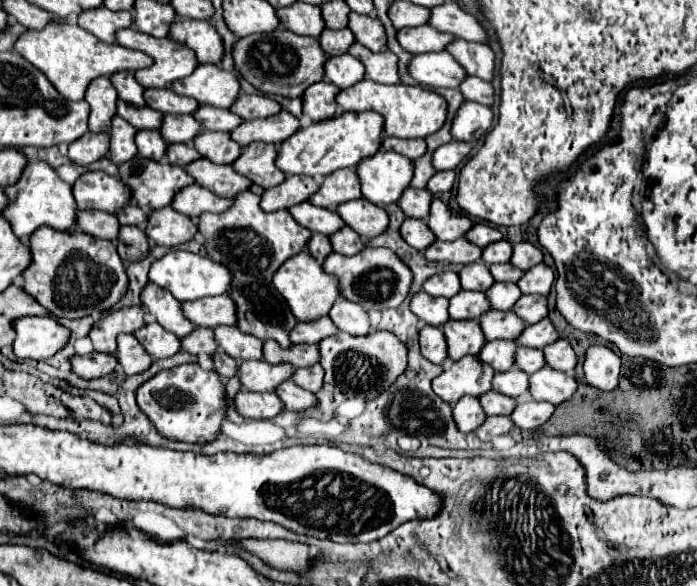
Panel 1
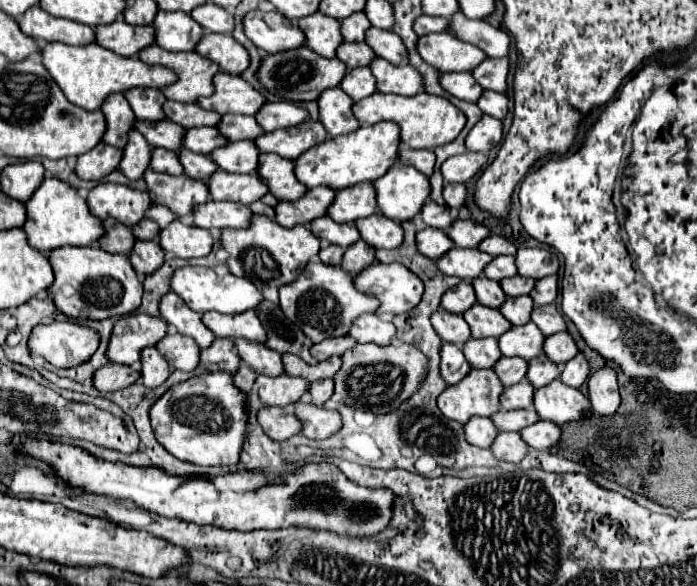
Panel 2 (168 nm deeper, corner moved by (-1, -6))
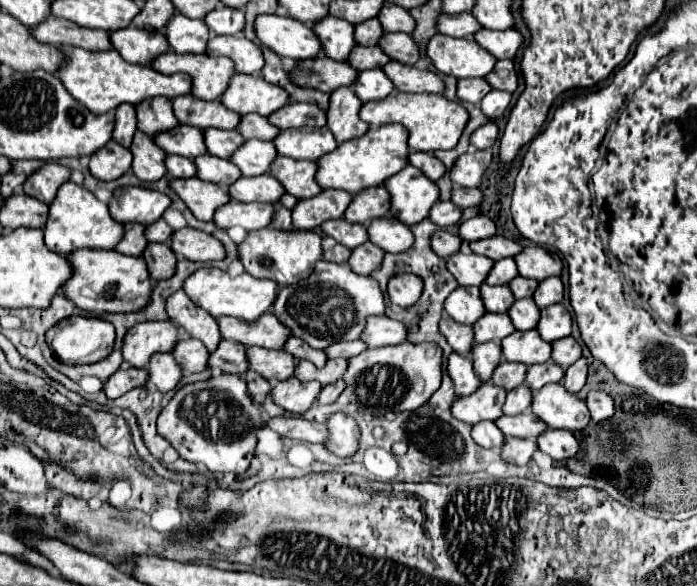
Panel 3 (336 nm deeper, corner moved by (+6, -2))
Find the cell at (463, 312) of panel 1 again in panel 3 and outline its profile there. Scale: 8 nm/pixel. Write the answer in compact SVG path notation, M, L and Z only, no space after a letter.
M485 312L473 326L475 342L501 342L507 334L511 334L515 328L507 314L493 314Z

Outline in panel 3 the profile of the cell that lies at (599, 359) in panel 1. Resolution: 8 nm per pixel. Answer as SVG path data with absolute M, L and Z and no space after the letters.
M591 390L587 394L587 408L591 412L591 418L595 422L601 422L601 420L607 420L609 416L613 416L615 408L613 408L613 398L603 392L603 390Z

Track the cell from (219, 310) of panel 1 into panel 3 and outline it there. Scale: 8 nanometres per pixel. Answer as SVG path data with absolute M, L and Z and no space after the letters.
M271 312L261 314L255 322L243 322L235 318L217 318L219 332L225 340L233 340L245 346L263 346L263 348L283 348L283 342L289 338L287 326L283 326Z

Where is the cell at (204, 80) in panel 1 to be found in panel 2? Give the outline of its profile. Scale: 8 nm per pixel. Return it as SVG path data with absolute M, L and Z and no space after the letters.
M220 72L214 76L216 92L208 98L200 98L200 106L206 110L216 110L218 114L248 114L254 116L266 102L266 98L250 86L242 76L232 76Z

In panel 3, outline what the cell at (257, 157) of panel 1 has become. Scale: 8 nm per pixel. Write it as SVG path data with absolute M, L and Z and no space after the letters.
M279 156L269 166L269 174L281 182L287 194L303 200L319 194L319 186L315 182L315 164L307 160L293 160Z

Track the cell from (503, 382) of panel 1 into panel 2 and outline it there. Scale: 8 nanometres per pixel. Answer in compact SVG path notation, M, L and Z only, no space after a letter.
M520 382L504 390L500 398L502 410L520 410L520 408L532 408L532 384Z

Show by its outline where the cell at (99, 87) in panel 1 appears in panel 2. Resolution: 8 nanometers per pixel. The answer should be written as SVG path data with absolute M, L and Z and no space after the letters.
M114 94L112 98L108 98L108 102L104 102L102 112L108 122L104 142L110 146L116 146L116 148L124 148L128 142L128 132L130 132L130 128L134 128L134 122L136 122L136 116L134 116L126 96Z

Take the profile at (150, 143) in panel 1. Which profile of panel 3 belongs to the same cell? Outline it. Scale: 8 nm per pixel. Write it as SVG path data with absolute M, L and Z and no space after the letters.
M167 154L165 156L165 168L167 168L167 176L173 176L173 178L191 178L191 176L195 176L195 166L191 166L191 160L183 158L183 156Z

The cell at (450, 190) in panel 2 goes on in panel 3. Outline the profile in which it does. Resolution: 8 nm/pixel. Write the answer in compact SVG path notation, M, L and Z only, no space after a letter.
M453 186L451 190L451 202L459 208L467 206L477 206L481 202L481 192L477 188L463 188L463 186Z

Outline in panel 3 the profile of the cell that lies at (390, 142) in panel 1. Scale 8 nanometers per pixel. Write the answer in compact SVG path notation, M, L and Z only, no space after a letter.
M409 152L409 164L417 166L431 180L437 180L445 174L445 166L429 152Z

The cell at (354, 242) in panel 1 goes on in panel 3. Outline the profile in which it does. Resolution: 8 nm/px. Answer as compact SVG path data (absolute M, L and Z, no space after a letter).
M363 242L361 246L351 250L351 256L347 260L347 264L351 266L351 270L355 274L371 274L373 268L379 266L379 262L383 260L383 250L379 250L373 242Z

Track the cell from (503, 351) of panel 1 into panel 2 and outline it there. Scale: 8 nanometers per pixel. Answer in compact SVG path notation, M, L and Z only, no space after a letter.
M502 356L494 366L494 372L498 374L498 378L502 380L504 386L518 384L526 376L526 370L528 370L526 360L522 360L522 358L506 358L506 356Z

